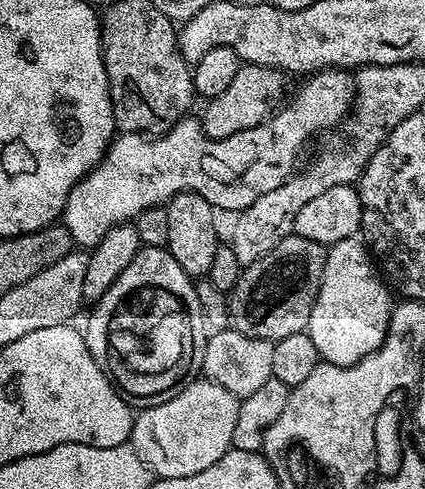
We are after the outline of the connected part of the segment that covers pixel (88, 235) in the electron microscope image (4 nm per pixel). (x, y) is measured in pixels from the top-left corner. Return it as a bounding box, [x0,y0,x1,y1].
[61,122,259,250]

